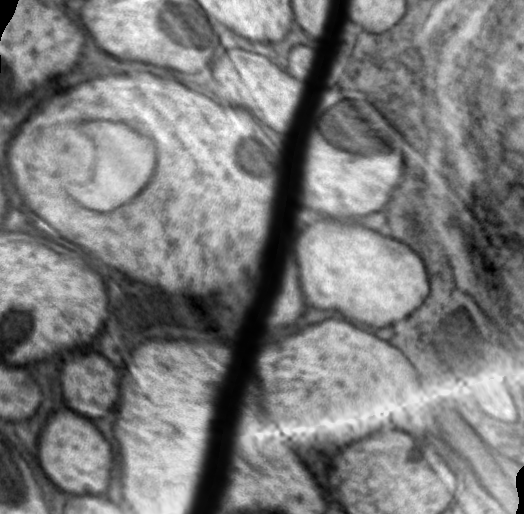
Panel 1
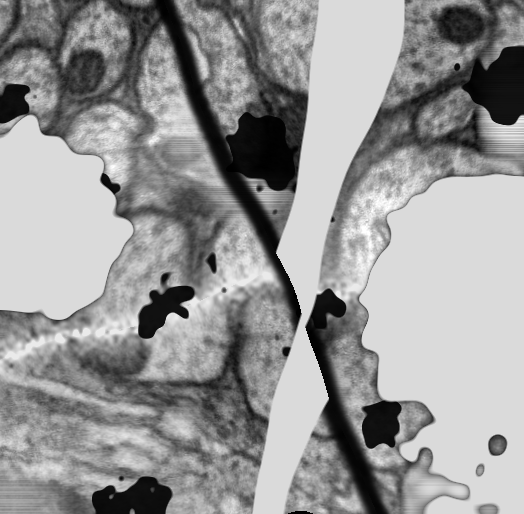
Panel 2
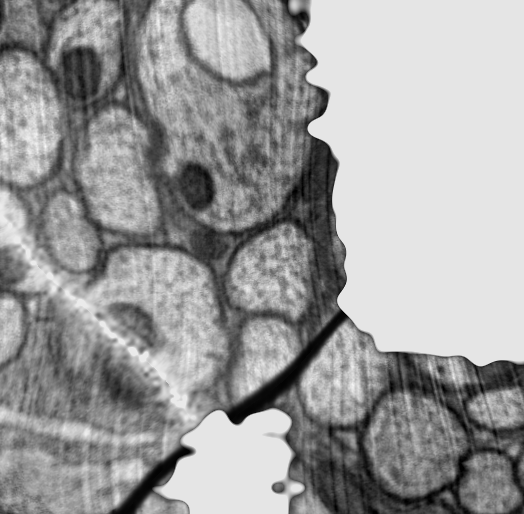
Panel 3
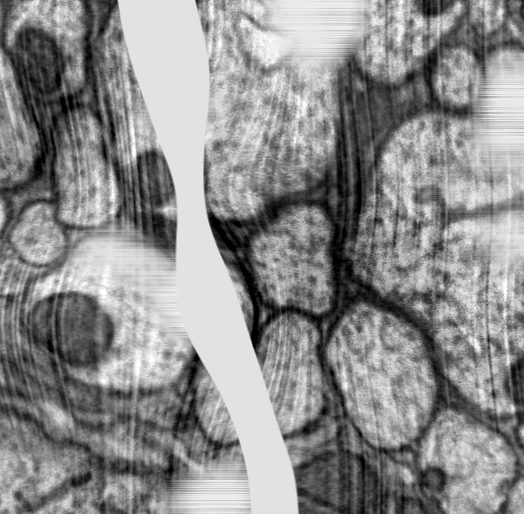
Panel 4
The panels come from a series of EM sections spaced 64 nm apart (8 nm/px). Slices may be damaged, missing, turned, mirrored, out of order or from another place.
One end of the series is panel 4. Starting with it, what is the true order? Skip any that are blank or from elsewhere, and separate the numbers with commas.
4, 1, 3, 2

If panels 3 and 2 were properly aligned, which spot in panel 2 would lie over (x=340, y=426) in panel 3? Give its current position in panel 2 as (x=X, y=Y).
(x=376, y=467)

